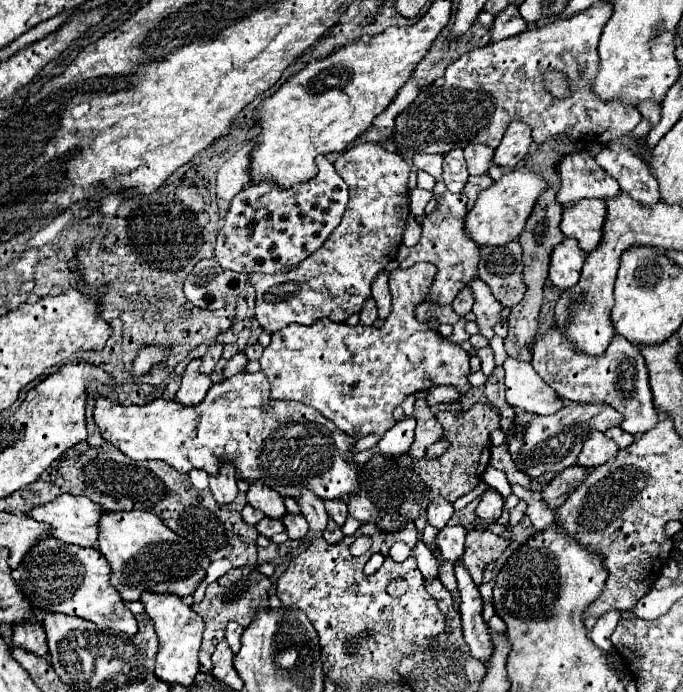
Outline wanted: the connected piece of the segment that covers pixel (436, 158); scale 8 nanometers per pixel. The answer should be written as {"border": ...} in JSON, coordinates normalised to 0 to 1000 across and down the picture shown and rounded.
{"border":[[[609,223],[603,228],[609,243],[627,249],[638,260],[647,260],[647,231],[650,231],[650,223]]]}

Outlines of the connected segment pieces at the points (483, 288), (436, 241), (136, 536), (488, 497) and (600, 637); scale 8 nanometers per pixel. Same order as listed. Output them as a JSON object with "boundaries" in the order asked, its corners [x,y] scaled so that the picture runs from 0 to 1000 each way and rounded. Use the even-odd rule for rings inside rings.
{"boundaries":[[[[691,405],[688,416],[694,419],[694,445],[691,445],[691,451],[697,454],[700,483],[720,491],[720,486],[723,486],[720,474],[723,474],[723,468],[735,465],[732,451],[738,448],[738,442],[729,439],[729,434],[720,428],[717,416],[706,405]]],[[[650,277],[641,289],[638,289],[638,301],[621,312],[618,321],[618,344],[615,350],[600,358],[600,370],[586,382],[589,387],[603,384],[606,379],[633,379],[641,393],[638,402],[630,413],[630,422],[624,428],[624,436],[641,439],[641,442],[653,442],[662,439],[662,434],[668,431],[668,425],[691,405],[697,402],[697,382],[703,376],[703,355],[688,347],[688,341],[679,332],[679,321],[682,321],[682,280],[662,280],[662,277]]],[[[155,740],[143,754],[143,766],[143,792],[164,821],[161,841],[184,870],[205,867],[211,855],[272,864],[284,858],[307,818],[305,803],[290,789],[255,772],[223,740]]],[[[712,705],[706,714],[706,723],[697,734],[697,746],[706,749],[707,757],[698,760],[697,764],[709,766],[719,756],[726,756],[732,743],[735,743],[735,731],[738,731],[738,720],[723,708],[723,705]]],[[[902,882],[899,884],[887,884],[884,890],[876,893],[873,905],[864,910],[864,922],[870,925],[870,931],[876,931],[890,945],[899,942],[899,931],[896,931],[893,919],[896,919],[905,896],[908,896],[908,884],[902,884]]]]}

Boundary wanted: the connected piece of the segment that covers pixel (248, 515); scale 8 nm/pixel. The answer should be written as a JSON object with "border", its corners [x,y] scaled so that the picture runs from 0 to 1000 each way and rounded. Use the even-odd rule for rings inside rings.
{"border":[[[360,728],[360,731],[357,731],[357,737],[354,737],[354,749],[357,749],[357,754],[360,754],[360,757],[375,760],[375,757],[378,757],[378,754],[387,749],[387,743],[384,743],[381,737],[369,734],[366,728]]]}

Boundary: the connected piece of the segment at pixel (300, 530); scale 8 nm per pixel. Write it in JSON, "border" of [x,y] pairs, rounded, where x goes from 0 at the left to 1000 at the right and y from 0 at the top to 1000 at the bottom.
{"border":[[[419,743],[413,749],[416,760],[419,760],[419,772],[425,775],[425,780],[445,780],[451,772],[451,757],[442,746],[430,746],[430,743]]]}

